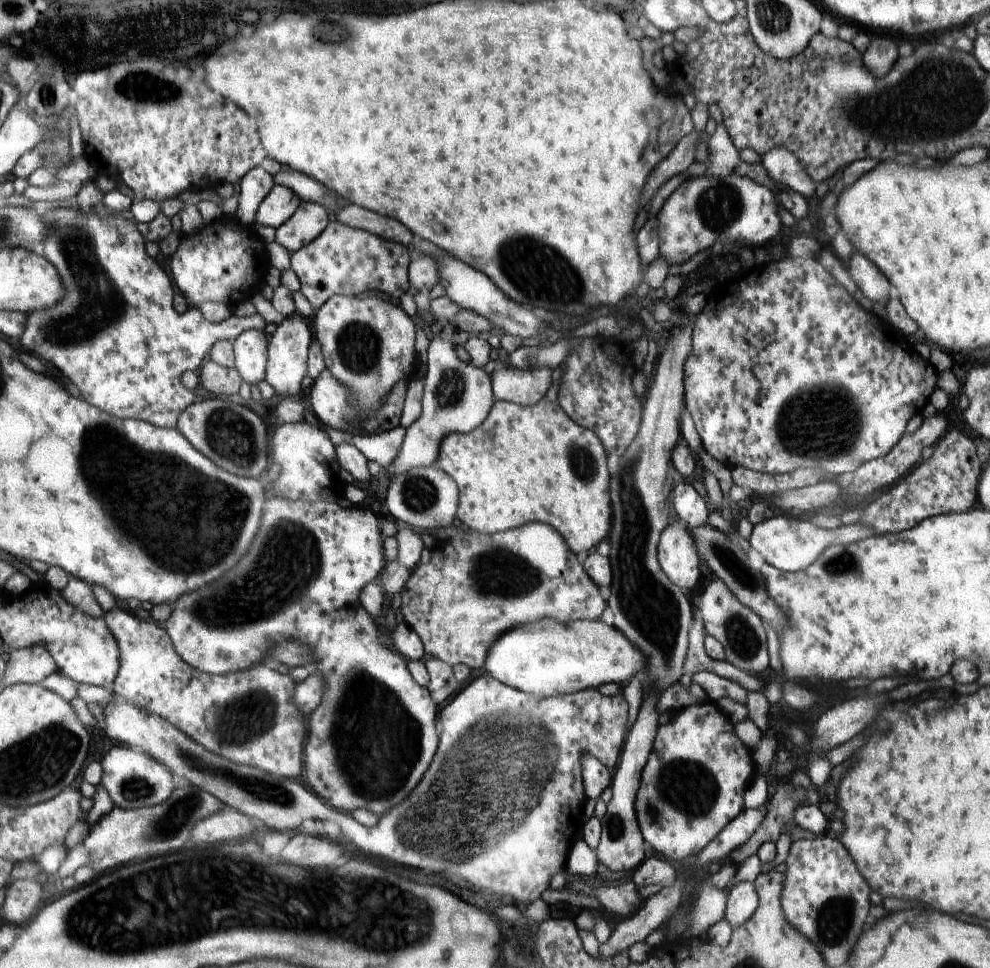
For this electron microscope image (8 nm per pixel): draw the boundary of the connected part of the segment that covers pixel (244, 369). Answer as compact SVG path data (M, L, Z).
M246 331L233 343L235 370L249 385L266 378L266 350L269 348L264 332Z

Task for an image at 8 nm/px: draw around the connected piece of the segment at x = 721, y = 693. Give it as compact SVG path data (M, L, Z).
M698 672L692 676L693 683L698 684L710 700L718 701L722 698L732 698L739 704L746 704L746 694L748 690L744 690L738 682L726 680L712 672Z

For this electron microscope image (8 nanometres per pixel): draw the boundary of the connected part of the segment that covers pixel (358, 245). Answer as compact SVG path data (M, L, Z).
M331 217L316 240L291 254L291 268L300 280L300 292L315 313L334 295L358 296L370 290L380 290L392 298L400 298L411 287L408 247L380 238L368 230L345 226Z

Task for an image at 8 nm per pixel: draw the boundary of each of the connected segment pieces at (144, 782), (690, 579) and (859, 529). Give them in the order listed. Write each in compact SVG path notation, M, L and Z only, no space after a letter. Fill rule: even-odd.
M113 746L101 760L101 766L101 784L114 805L119 808L138 809L156 806L165 802L170 798L170 794L174 793L170 770L166 770L156 759L148 758L144 751L134 752L133 747Z
M679 519L660 536L657 560L660 569L675 586L690 588L700 580L700 555L688 527Z
M782 514L782 516L774 516L756 524L752 530L752 536L745 545L759 552L768 565L774 566L780 571L794 573L812 566L818 560L818 556L832 544L852 544L872 536L870 526L864 526L860 522L850 526L842 524L838 528L824 530L824 528L816 528L810 522L799 520L798 517L790 518L790 516Z

